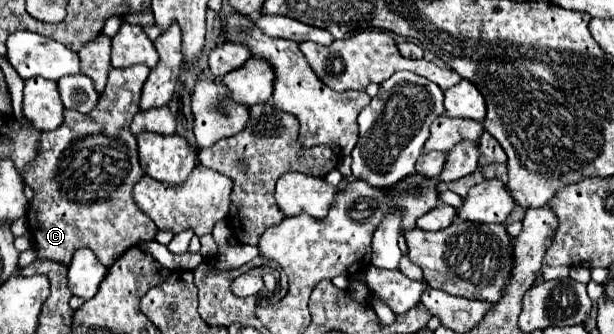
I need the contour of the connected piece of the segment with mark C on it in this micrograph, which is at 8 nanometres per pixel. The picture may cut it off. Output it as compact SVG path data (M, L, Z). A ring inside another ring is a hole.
M129 66L121 70L113 68L109 72L105 92L89 114L65 110L63 124L57 130L41 132L35 160L27 164L27 168L23 168L23 180L35 192L27 210L27 228L39 258L71 264L71 256L77 248L91 248L99 256L99 260L109 266L125 250L129 250L137 242L153 240L153 236L157 234L155 222L143 216L143 212L139 212L137 204L131 198L131 190L141 180L143 170L139 168L137 140L131 134L129 124L139 112L139 96L147 76L147 66Z

